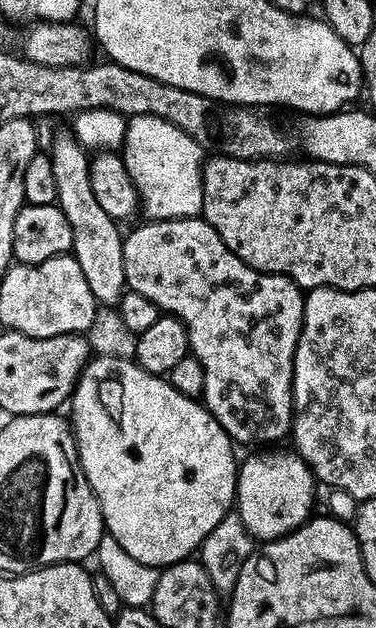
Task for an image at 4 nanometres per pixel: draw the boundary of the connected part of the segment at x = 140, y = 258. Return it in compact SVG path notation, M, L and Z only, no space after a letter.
M204 217L145 220L142 223L142 226L135 227L130 234L126 233L121 243L126 287L139 292L139 296L147 296L147 300L151 300L151 304L155 304L158 311L181 319L189 337L190 351L193 357L199 360L199 364L203 366L203 384L205 385L203 405L212 414L214 420L228 432L234 443L280 443L277 441L284 434L286 437L290 433L293 424L293 361L295 360L295 348L301 335L301 325L305 315L305 294L301 287L296 286L290 278L285 278L282 274L265 274L262 270L252 270L246 262L239 260L239 256L235 256L235 252L231 252L227 248L227 244L223 244L219 232L215 232L215 228L211 228L211 224L207 224Z

